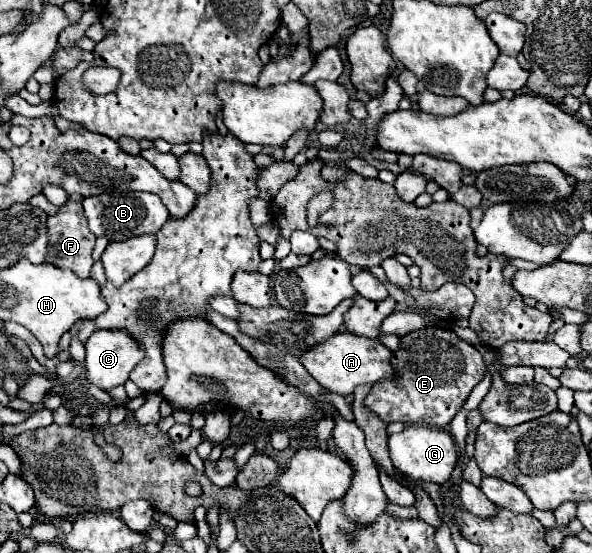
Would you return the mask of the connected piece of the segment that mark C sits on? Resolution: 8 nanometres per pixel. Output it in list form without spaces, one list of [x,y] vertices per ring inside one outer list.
[[[99,329],[87,339],[85,349],[87,349],[87,357],[85,357],[87,379],[95,383],[99,389],[111,389],[117,385],[125,385],[125,381],[129,379],[129,373],[145,355],[139,343],[125,329]]]

